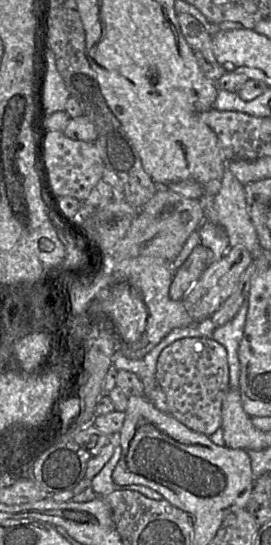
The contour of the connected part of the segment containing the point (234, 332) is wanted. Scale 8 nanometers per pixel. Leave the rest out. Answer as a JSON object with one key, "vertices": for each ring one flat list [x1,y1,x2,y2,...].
{"vertices":[[247,299,236,315,226,324,214,329,211,339,222,344,227,351,230,388,239,391,240,361,238,349,244,334,246,316,248,313]]}

